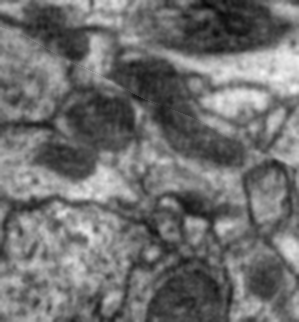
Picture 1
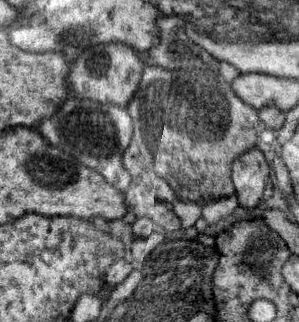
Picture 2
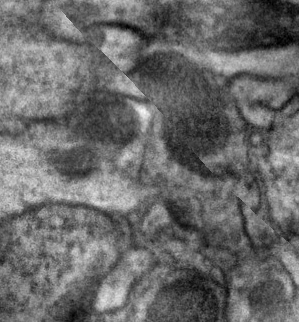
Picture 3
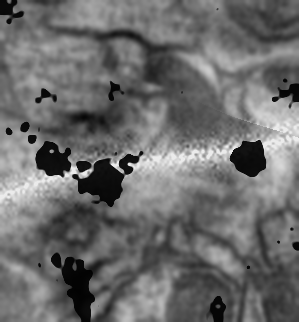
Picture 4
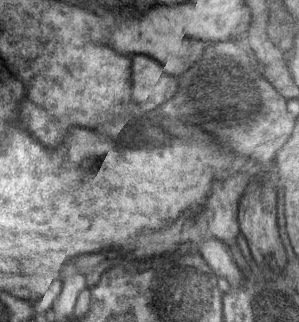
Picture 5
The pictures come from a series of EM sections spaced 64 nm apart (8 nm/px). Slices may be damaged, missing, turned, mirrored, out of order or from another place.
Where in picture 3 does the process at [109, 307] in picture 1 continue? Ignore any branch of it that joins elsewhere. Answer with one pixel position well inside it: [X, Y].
[114, 293]

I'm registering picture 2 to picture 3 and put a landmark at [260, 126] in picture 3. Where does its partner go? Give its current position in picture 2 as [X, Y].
[273, 124]

